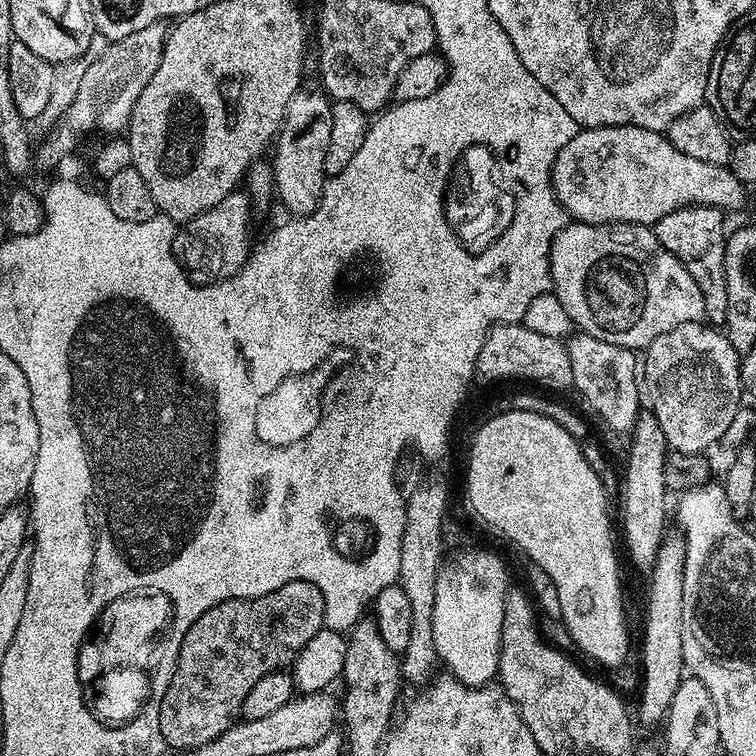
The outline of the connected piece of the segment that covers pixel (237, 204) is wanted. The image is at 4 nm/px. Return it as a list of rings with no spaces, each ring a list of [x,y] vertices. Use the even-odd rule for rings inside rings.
[[[247,191],[231,192],[218,206],[183,221],[177,231],[174,245],[176,254],[190,274],[194,284],[215,284],[227,277],[235,276],[250,259],[252,245],[252,211],[254,205]]]

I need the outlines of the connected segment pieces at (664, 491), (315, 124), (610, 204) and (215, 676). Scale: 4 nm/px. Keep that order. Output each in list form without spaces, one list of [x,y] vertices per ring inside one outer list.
[[[651,410],[641,411],[640,417],[636,419],[636,424],[633,426],[630,433],[630,439],[632,439],[632,445],[628,448],[628,465],[624,468],[624,540],[622,536],[622,544],[628,547],[628,556],[632,559],[632,564],[637,568],[638,571],[644,572],[644,574],[651,573],[652,567],[656,562],[656,555],[660,549],[660,544],[664,541],[666,535],[666,529],[664,529],[664,519],[670,516],[670,508],[668,512],[668,499],[670,499],[670,493],[668,487],[666,486],[666,474],[664,473],[664,467],[666,466],[666,458],[670,451],[666,438],[662,434],[662,426],[658,426],[658,418],[654,418],[654,414]]]
[[[302,86],[290,98],[288,113],[284,116],[284,126],[278,133],[278,141],[275,143],[276,160],[273,161],[272,176],[276,179],[276,191],[274,193],[277,201],[284,203],[284,208],[293,217],[309,216],[318,206],[318,202],[324,196],[324,181],[326,173],[326,146],[330,146],[330,118],[332,117],[333,101],[326,95],[323,87],[308,88]]]
[[[606,126],[585,128],[566,144],[552,167],[552,189],[556,201],[573,221],[582,224],[646,224],[655,226],[666,214],[679,208],[705,204],[725,213],[736,212],[744,204],[746,186],[722,164],[689,158],[682,150],[674,150],[664,132],[646,130],[642,126]]]
[[[305,580],[286,582],[286,586],[252,600],[227,600],[206,610],[206,614],[186,630],[176,655],[176,669],[164,691],[158,722],[165,745],[169,749],[191,750],[218,738],[237,723],[246,694],[250,694],[254,682],[271,672],[287,669],[306,642],[323,627],[324,599],[318,586]]]

